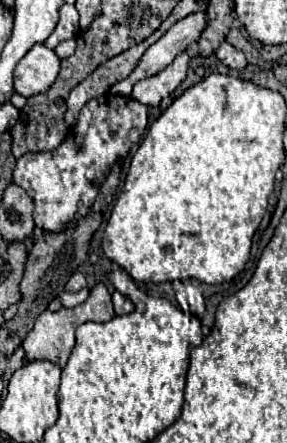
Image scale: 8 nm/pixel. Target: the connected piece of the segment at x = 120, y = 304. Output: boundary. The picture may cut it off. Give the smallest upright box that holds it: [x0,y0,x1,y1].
[113,291,135,315]

